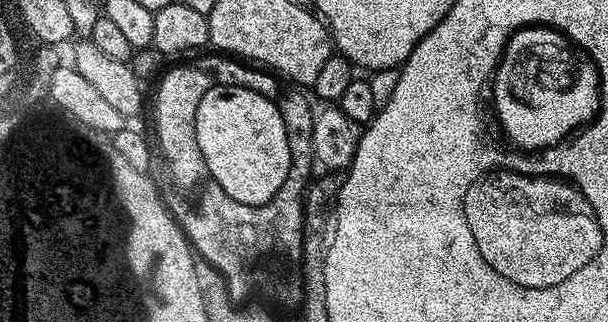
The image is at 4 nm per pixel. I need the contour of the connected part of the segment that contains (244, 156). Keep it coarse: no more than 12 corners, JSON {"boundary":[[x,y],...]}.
{"boundary":[[246,87],[196,108],[206,173],[244,205],[290,171],[287,119]]}

